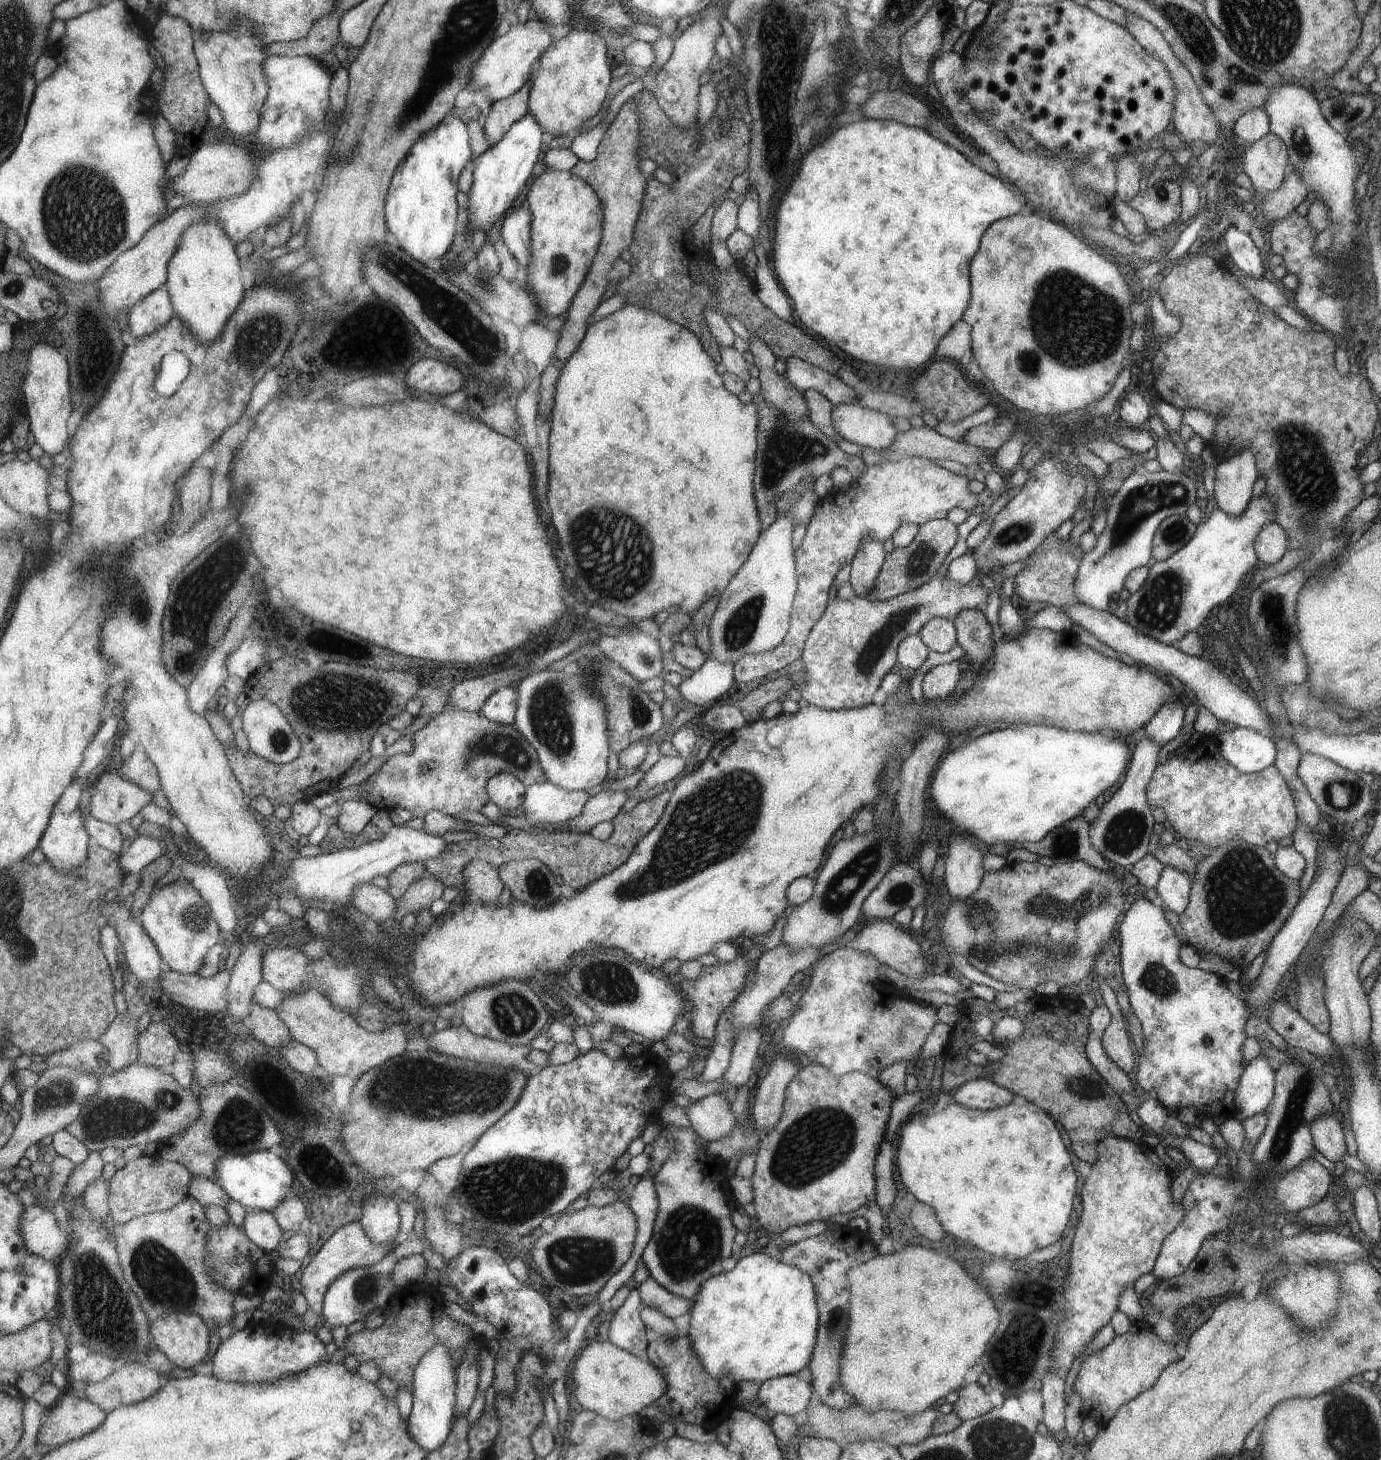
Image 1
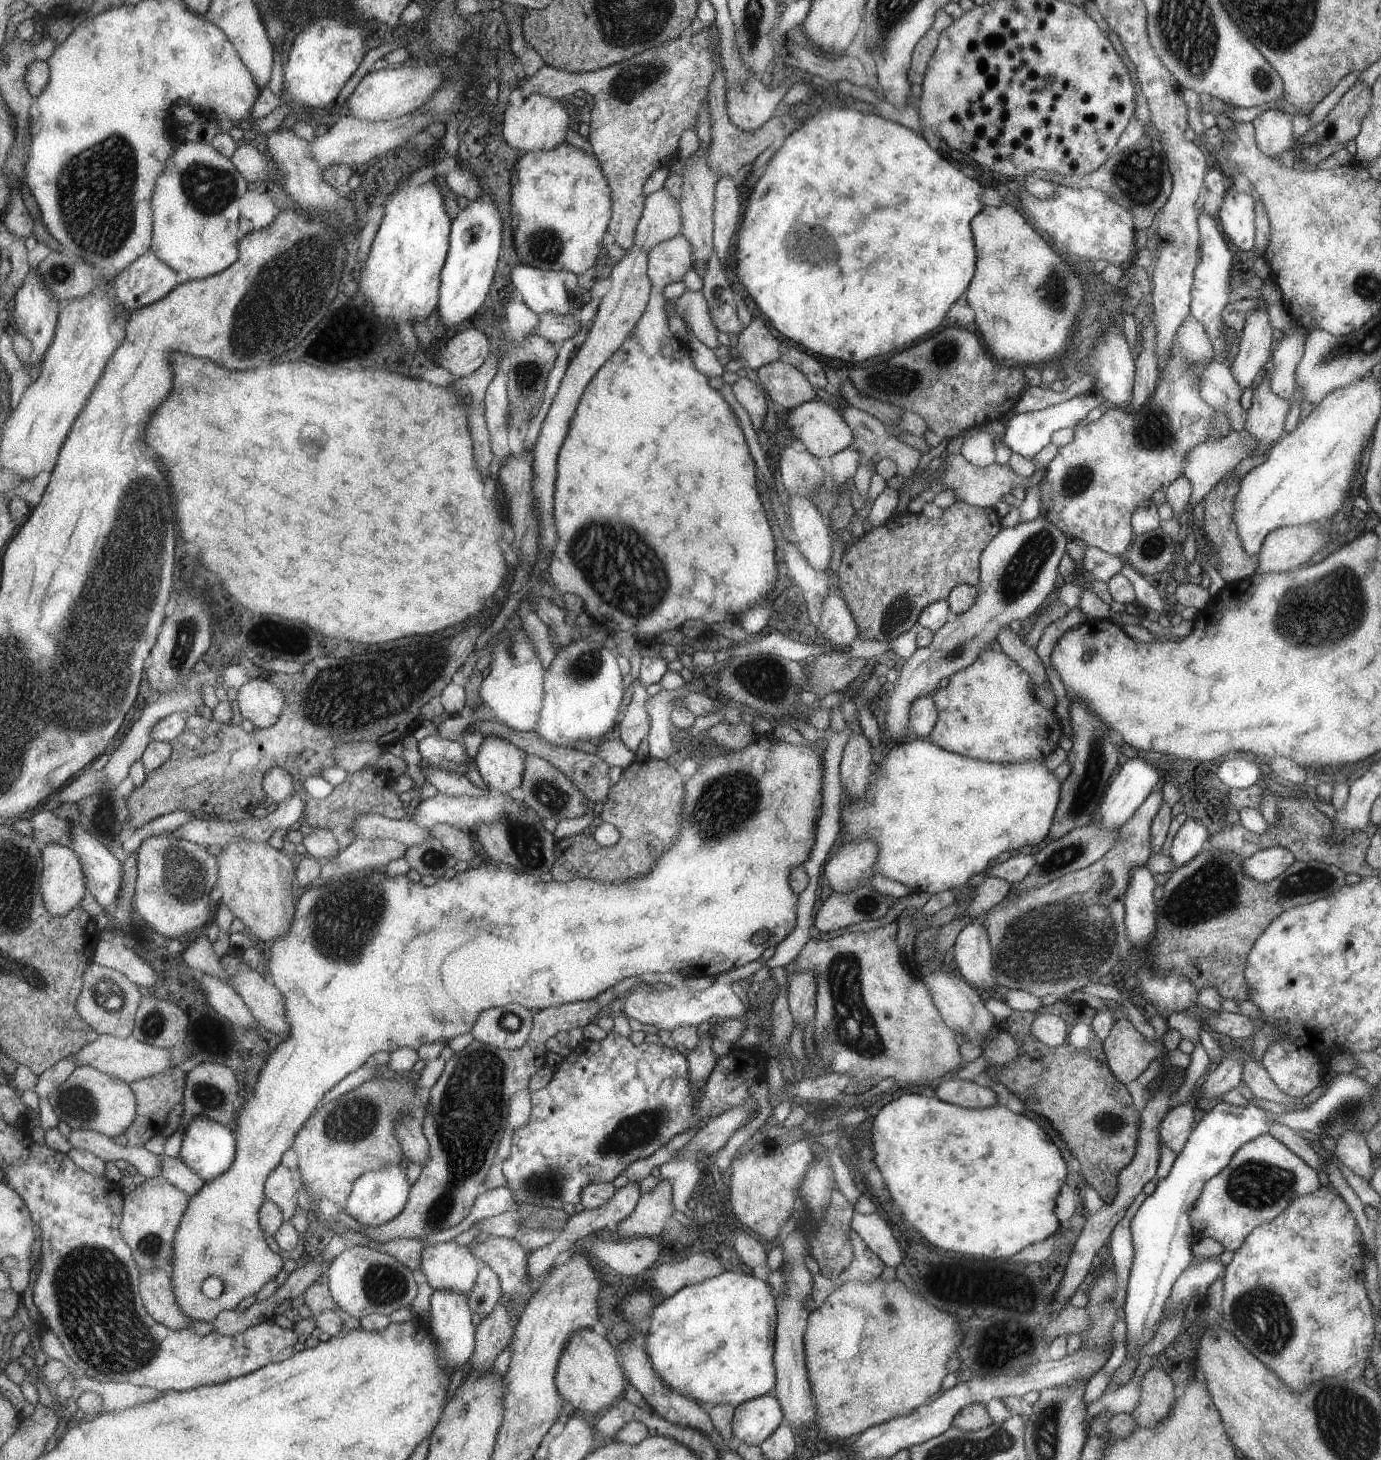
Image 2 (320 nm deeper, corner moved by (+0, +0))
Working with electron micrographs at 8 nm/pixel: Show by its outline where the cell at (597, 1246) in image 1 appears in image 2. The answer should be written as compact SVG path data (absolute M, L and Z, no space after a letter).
M667 1180L651 1191L643 1192L633 1208L633 1212L615 1224L617 1240L624 1238L653 1238L662 1234L663 1222L671 1216L671 1186Z

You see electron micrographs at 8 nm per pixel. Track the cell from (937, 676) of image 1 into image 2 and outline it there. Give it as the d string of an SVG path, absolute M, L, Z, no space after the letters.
M933 696L917 698L911 704L909 710L909 722L907 722L907 731L912 737L927 738L929 732L936 727L939 710L937 704L933 702Z

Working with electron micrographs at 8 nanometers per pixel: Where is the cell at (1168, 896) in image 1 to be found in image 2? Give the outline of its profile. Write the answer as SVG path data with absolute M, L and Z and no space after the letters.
M1187 818L1169 844L1169 858L1174 869L1187 864L1201 855L1201 845L1208 839L1207 830L1200 820Z

